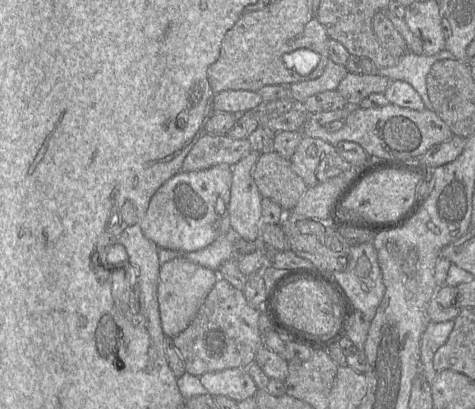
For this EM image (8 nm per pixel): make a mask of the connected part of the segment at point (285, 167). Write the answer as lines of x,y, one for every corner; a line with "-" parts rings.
273,150
260,154
252,176
261,196
278,204
285,213
295,207
308,189
303,179
293,171
290,160

